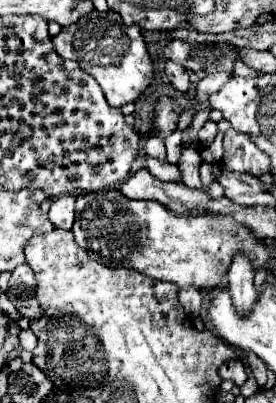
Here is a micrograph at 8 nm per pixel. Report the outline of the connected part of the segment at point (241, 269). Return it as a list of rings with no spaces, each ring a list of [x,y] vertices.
[[[236,254],[230,272],[226,274],[226,282],[232,292],[232,302],[236,304],[236,308],[240,308],[240,312],[244,312],[244,316],[252,310],[252,304],[256,304],[256,296],[258,296],[252,278],[254,278],[254,270],[248,258],[244,254]]]

